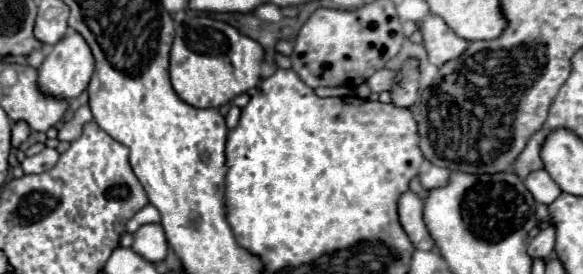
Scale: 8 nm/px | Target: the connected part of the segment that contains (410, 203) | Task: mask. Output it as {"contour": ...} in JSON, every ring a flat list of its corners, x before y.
{"contour":[[404,192,398,202,398,216,404,232,408,234,410,242,418,250,432,250,434,242,428,234,428,228,422,220,422,198,418,198,414,192]]}

